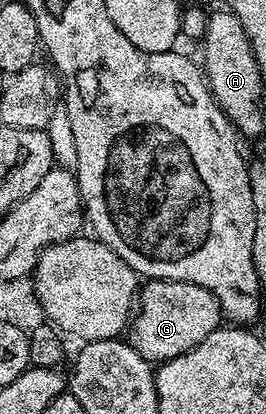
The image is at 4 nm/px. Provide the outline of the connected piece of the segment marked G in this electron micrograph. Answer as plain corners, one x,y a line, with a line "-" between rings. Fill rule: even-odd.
167,278
147,281
138,291
136,309
128,327
130,346
151,364
161,364
196,348
213,330
223,325
224,315
211,290

